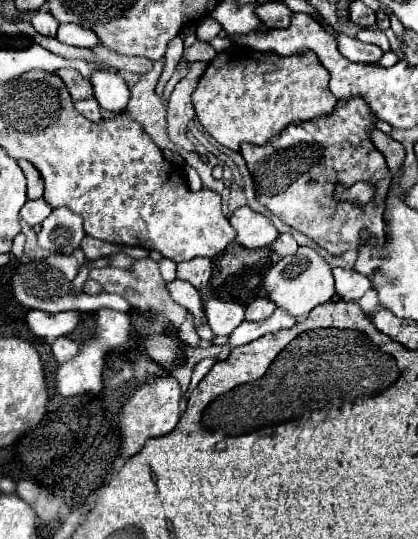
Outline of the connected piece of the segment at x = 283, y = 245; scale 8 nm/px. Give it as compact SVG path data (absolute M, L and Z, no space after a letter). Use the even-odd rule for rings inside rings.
M283 233L283 235L279 235L279 237L273 241L273 245L271 245L271 249L273 249L279 257L295 255L297 247L299 247L299 245L297 245L297 241L293 239L291 233Z

